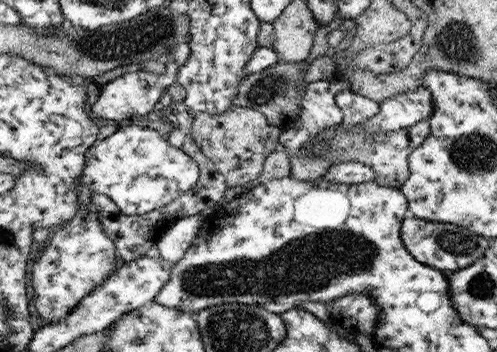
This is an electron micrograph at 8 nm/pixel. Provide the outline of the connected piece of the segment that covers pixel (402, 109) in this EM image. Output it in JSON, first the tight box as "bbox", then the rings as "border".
{"bbox":[363,86,434,133],"border":[[[421,86],[381,102],[381,112],[364,121],[363,125],[371,133],[400,130],[428,119],[434,110],[431,92],[426,86]]]}

